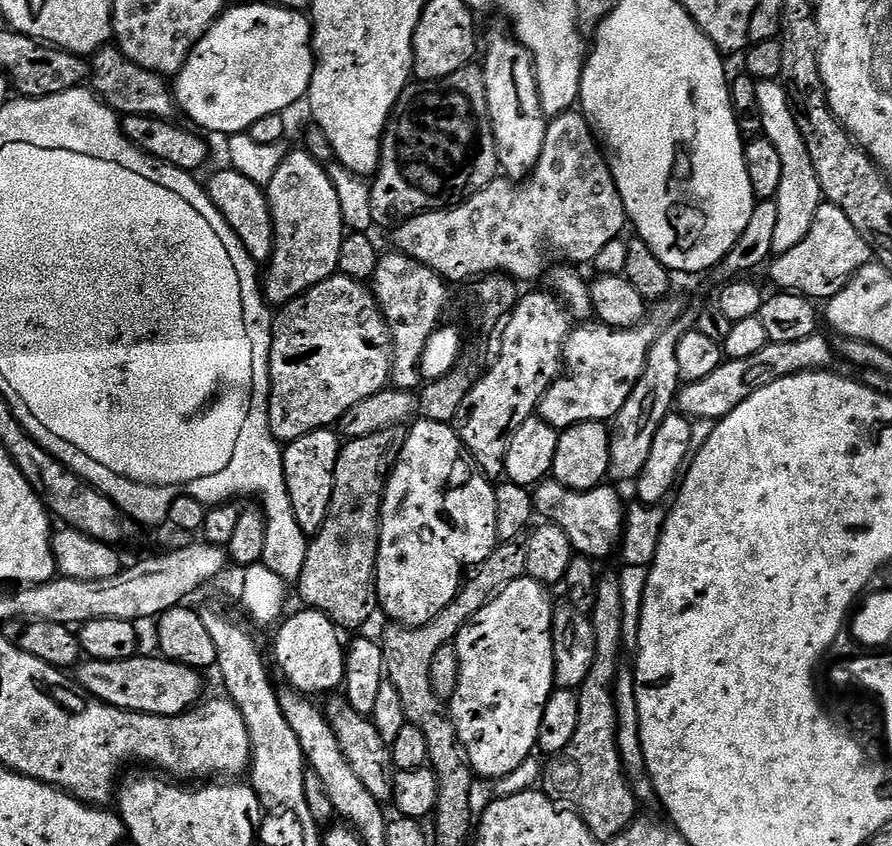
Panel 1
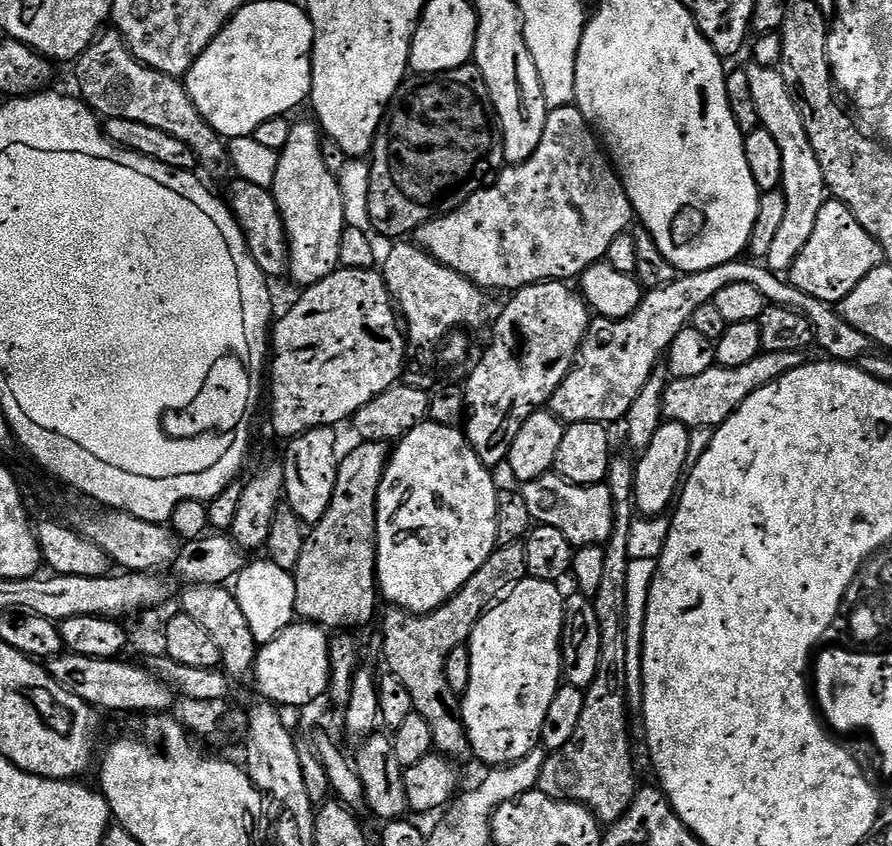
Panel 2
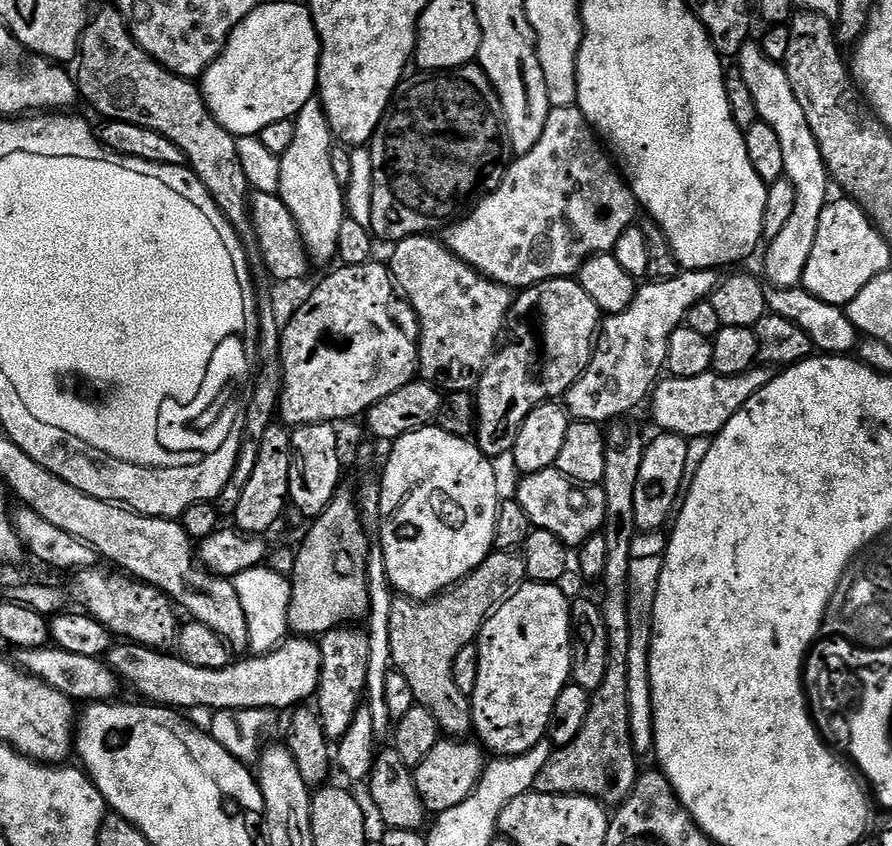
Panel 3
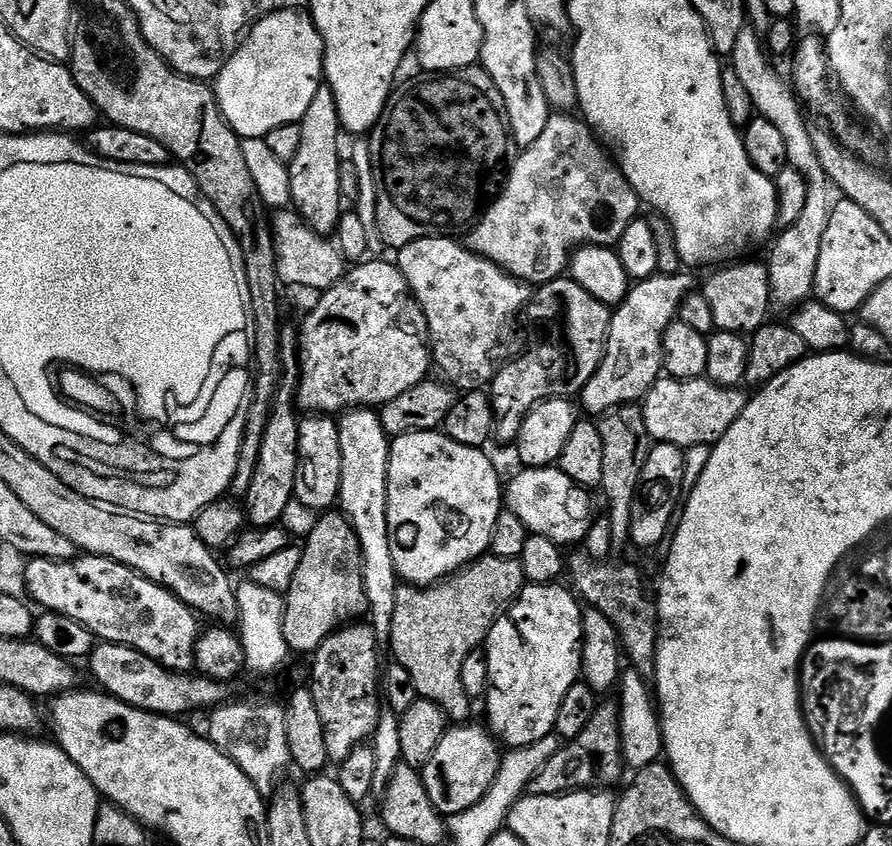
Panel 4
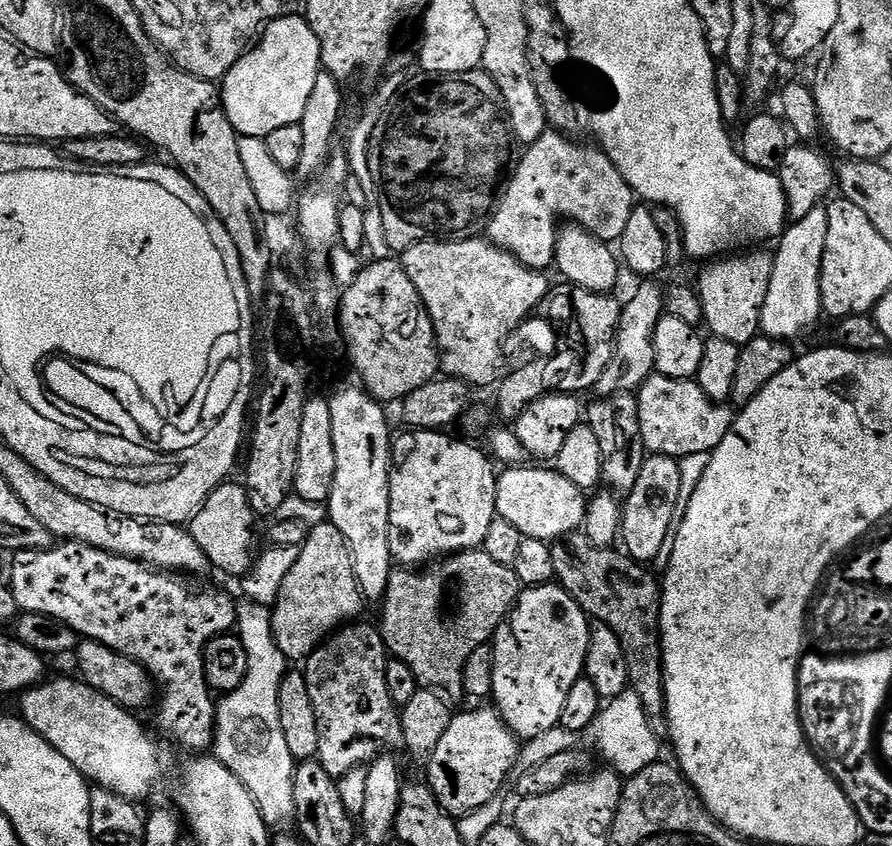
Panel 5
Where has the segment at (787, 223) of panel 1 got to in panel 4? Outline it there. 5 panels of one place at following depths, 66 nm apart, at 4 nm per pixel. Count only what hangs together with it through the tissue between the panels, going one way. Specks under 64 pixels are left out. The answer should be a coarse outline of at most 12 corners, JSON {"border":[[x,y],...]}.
{"border":[[745,26],[730,66],[808,184],[766,260],[773,301],[814,292],[834,192],[793,89]]}

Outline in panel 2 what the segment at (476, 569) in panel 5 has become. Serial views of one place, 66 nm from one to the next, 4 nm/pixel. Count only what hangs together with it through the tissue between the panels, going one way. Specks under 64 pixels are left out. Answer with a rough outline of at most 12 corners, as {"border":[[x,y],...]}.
{"border":[[500,544],[441,608],[384,616],[387,671],[426,718],[433,749],[470,749],[446,657],[529,579]]}

